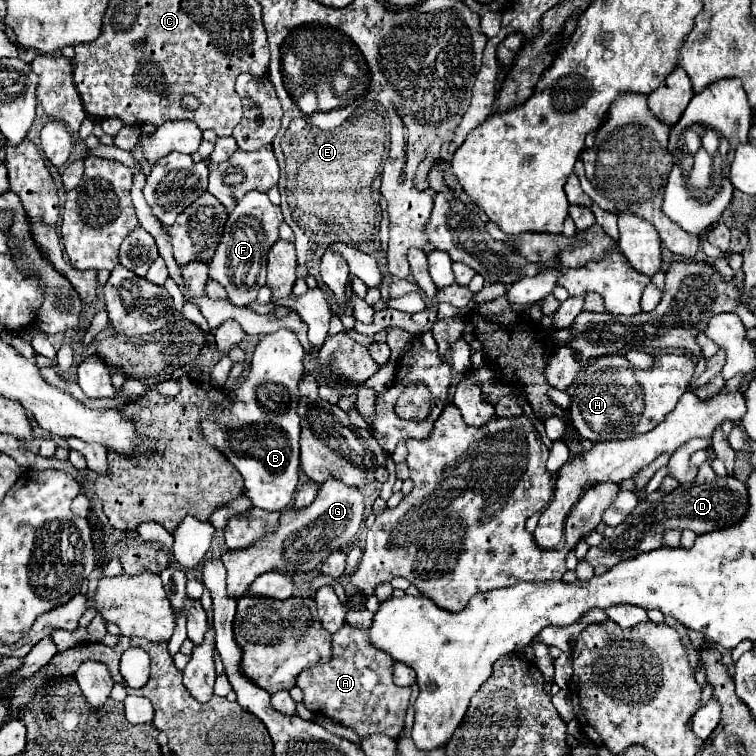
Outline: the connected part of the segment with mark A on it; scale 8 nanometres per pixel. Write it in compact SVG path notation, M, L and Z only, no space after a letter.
M345 624L333 634L333 658L327 664L317 664L299 674L297 686L303 690L303 704L315 712L343 724L367 738L371 734L387 734L397 738L403 730L405 712L409 706L409 688L393 682L393 660L389 654L369 644L367 630Z

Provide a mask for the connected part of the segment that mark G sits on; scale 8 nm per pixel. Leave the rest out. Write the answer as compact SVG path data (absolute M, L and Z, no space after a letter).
M329 478L321 484L317 498L303 510L287 508L281 512L277 530L257 540L257 544L243 550L227 550L221 562L227 568L227 590L233 598L239 598L257 576L269 570L285 572L311 572L323 564L325 556L343 548L359 530L363 522L365 500L359 488L347 486L337 478Z

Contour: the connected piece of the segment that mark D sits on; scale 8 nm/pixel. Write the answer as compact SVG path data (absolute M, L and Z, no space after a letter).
M709 462L699 466L699 474L693 482L679 484L673 492L659 500L645 500L635 506L623 524L615 528L613 536L607 536L599 546L591 546L585 554L585 562L593 568L613 568L621 560L629 560L643 552L651 552L663 546L663 534L667 530L693 530L695 534L707 534L717 528L727 528L737 524L747 512L747 486L731 476L717 476Z

